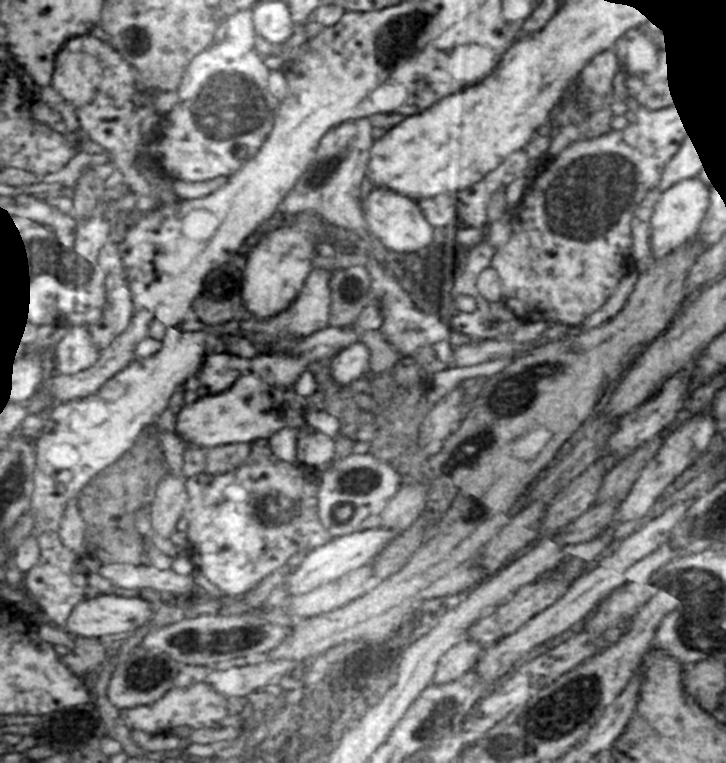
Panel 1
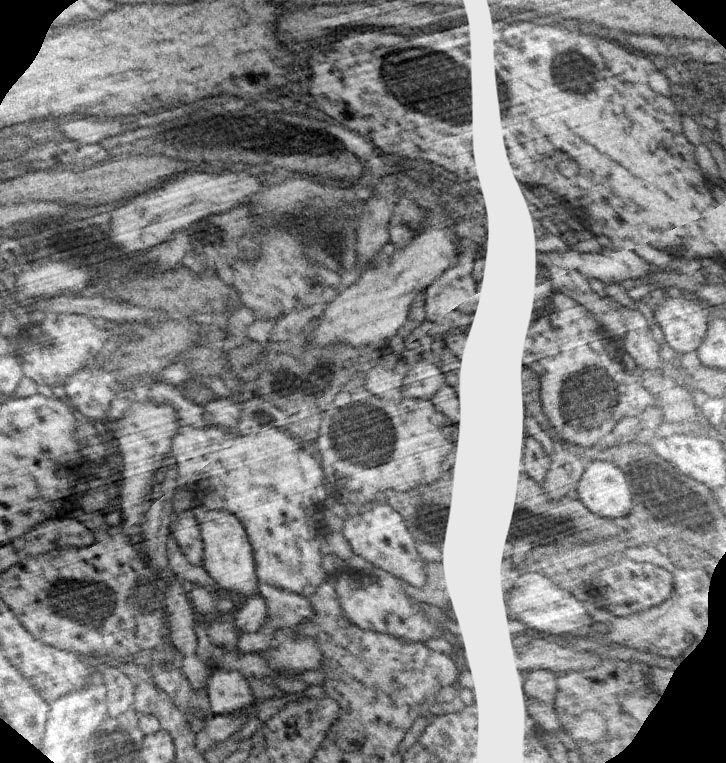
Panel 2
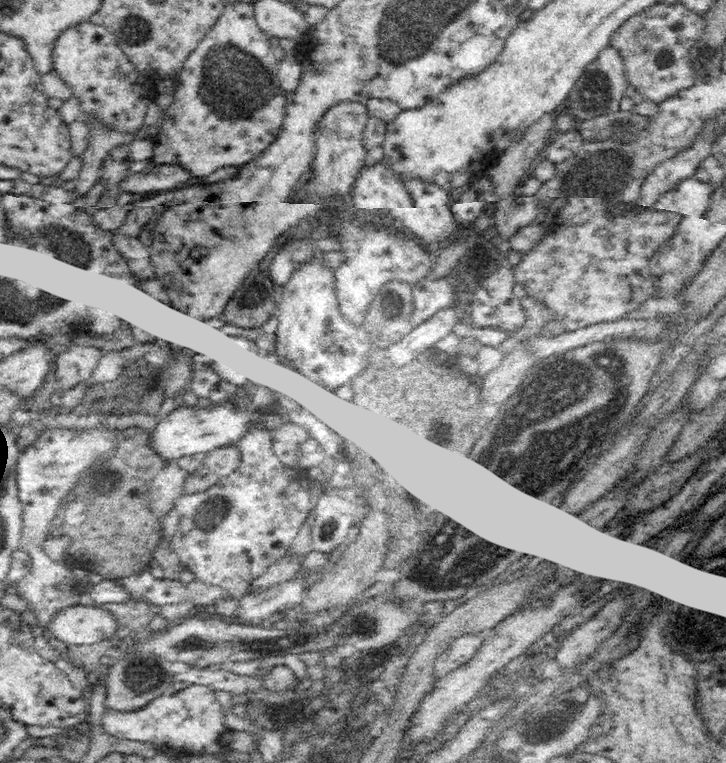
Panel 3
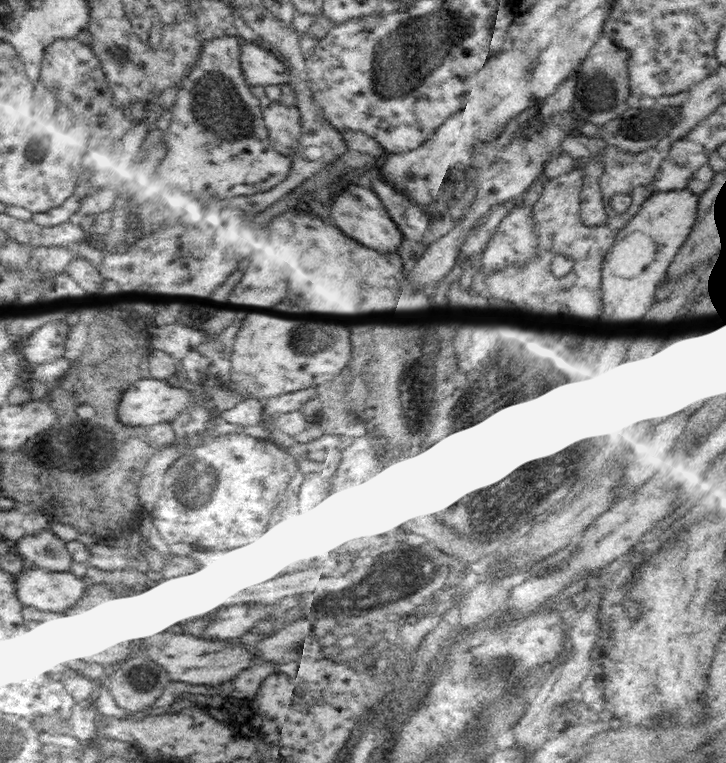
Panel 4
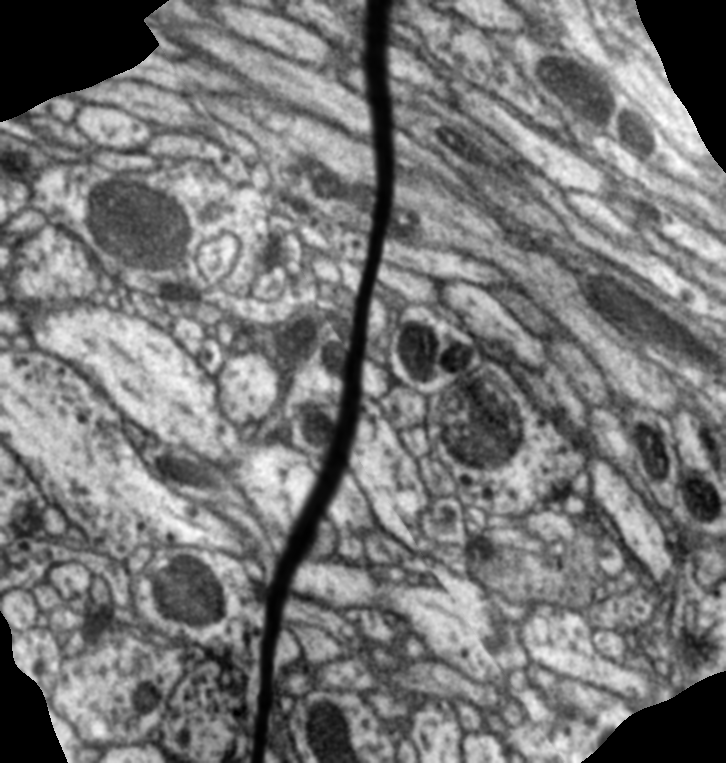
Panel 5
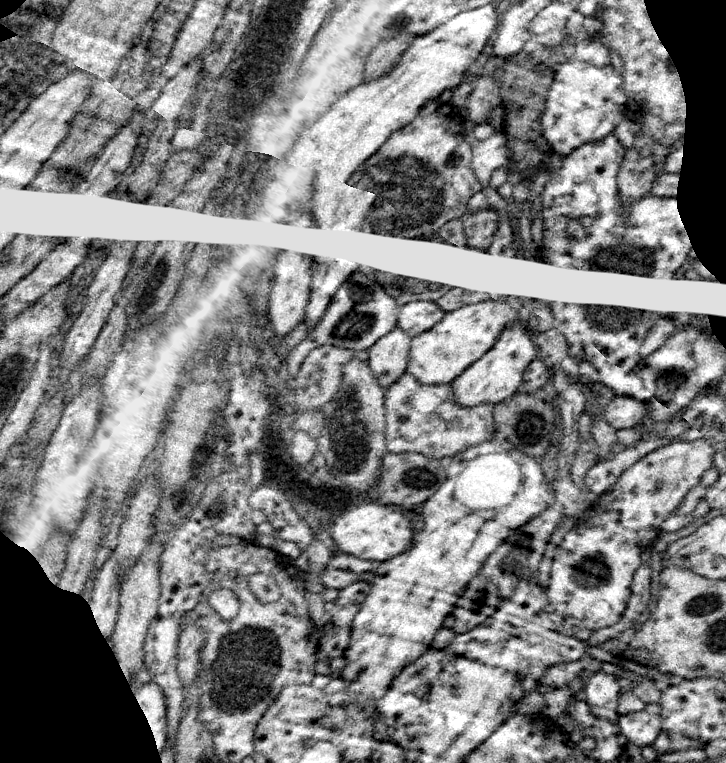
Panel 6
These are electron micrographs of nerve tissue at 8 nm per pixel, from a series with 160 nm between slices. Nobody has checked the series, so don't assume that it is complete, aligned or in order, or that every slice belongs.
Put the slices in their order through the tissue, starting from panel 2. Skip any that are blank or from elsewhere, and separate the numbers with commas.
2, 4, 3, 1, 5, 6

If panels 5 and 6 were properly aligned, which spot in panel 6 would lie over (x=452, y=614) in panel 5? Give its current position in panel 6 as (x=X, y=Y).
(x=556, y=225)

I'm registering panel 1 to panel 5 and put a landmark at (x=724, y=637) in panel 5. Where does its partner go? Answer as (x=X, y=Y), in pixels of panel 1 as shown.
(x=1, y=662)

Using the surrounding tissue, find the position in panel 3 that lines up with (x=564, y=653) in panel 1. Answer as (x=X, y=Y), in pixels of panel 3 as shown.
(x=556, y=664)

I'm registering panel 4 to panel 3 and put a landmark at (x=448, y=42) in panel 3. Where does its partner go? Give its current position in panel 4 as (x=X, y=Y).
(x=437, y=79)

